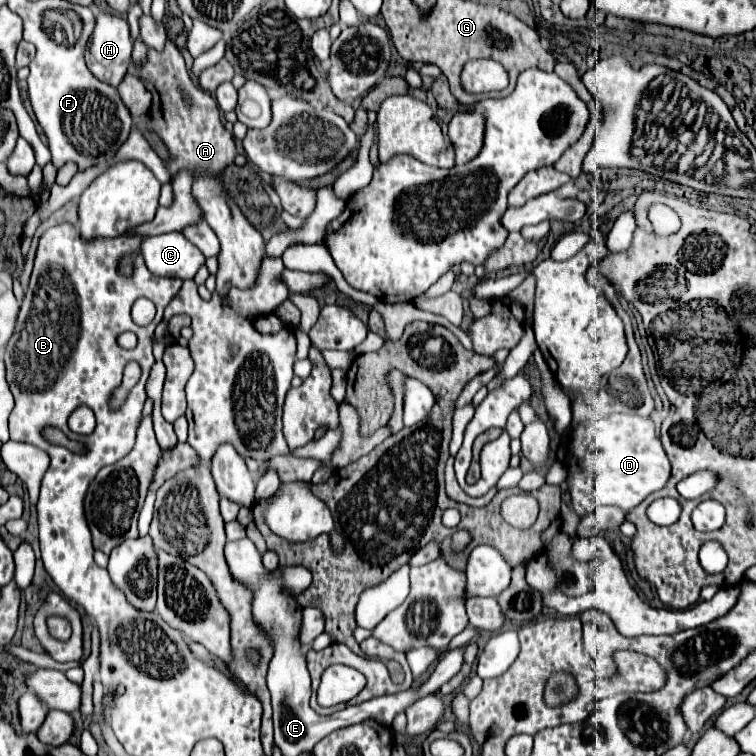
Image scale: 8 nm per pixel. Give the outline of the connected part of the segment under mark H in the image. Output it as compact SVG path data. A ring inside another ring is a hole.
M101 12L87 44L87 68L103 82L117 86L131 62L131 38L125 18Z

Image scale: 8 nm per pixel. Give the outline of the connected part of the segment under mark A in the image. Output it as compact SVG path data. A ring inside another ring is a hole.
M167 38L165 48L161 52L149 48L147 58L141 66L131 62L129 74L137 76L151 94L155 90L153 102L149 108L149 120L141 118L135 126L139 130L155 132L163 140L171 156L171 160L167 162L169 176L175 176L181 170L187 170L193 174L193 198L203 210L203 218L209 222L209 226L219 238L221 250L217 254L217 260L219 260L217 292L225 296L229 286L237 286L237 288L253 286L257 276L257 266L261 264L261 258L265 254L265 242L259 230L243 216L243 212L233 202L233 198L229 196L229 192L221 182L221 172L235 160L237 148L235 148L233 134L227 132L221 124L221 110L215 98L205 90L201 90L191 80L185 68L185 60L181 52L175 48L171 38ZM179 88L187 94L187 98L191 100L191 106L185 104Z

